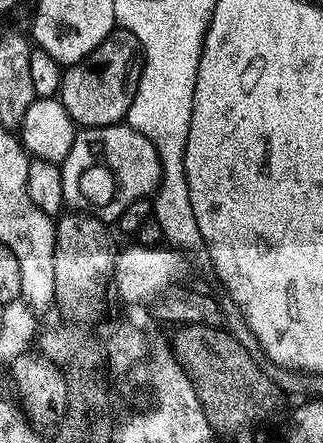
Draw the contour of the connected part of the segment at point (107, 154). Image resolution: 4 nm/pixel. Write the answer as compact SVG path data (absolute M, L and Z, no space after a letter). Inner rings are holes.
M126 122L77 131L60 172L65 205L105 222L117 220L134 202L149 199L161 177L158 150Z

